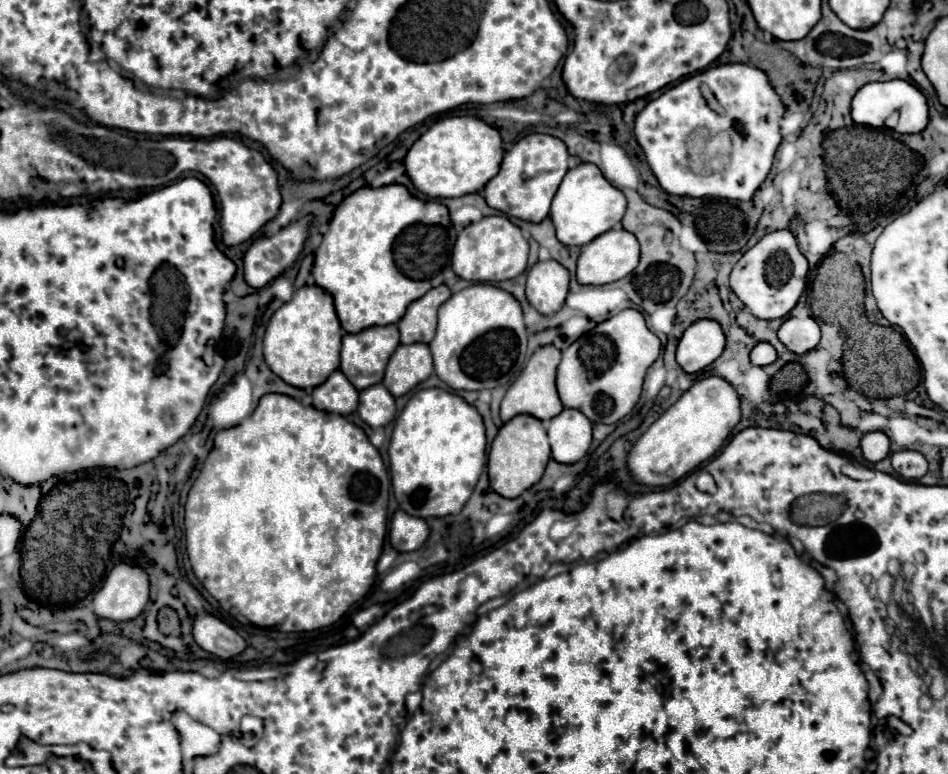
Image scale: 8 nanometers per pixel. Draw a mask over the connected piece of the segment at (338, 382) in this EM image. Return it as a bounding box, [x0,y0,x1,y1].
[311,370,359,416]

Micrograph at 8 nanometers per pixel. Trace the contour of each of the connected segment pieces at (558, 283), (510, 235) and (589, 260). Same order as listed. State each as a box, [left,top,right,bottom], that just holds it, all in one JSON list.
[[527,260,569,314],[451,216,529,282],[577,228,639,284]]

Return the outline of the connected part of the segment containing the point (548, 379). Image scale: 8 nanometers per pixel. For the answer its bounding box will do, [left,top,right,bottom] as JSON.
[501,344,563,422]

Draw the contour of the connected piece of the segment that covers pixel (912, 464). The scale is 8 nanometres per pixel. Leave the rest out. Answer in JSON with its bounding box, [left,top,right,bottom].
[891,450,927,480]

